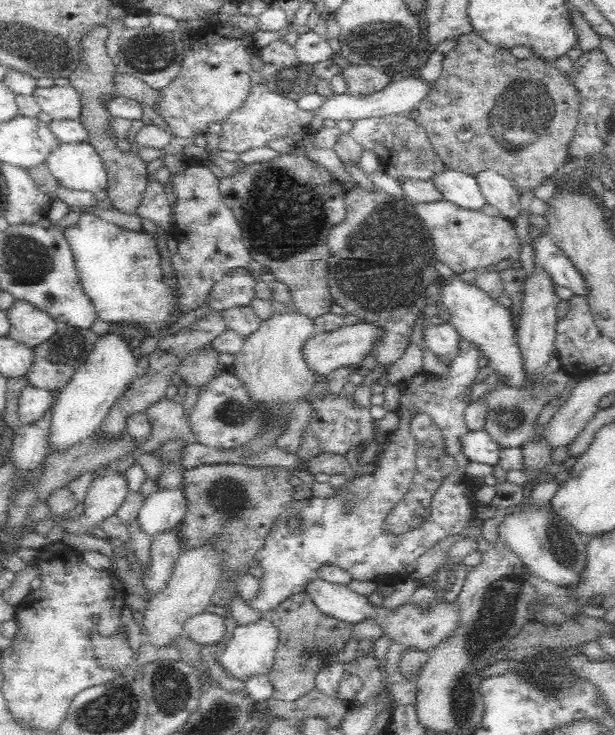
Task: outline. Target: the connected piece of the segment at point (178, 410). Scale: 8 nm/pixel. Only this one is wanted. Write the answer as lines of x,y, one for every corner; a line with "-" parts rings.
162,398
160,402
150,405
145,413
152,425
150,436
139,444
137,450
128,455
134,457
136,453
156,451
164,441
170,439
182,439
186,444
196,442
191,433
189,415
184,413
182,405
176,404
175,401

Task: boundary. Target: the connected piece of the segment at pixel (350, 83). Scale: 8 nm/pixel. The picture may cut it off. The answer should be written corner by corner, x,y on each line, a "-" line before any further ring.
348,63
341,73
347,84
347,92
354,96
376,92
393,79
384,70
370,65

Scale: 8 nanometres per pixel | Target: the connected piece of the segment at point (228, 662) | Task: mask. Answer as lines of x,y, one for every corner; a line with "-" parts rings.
268,615
257,622
238,626
233,631
232,639
226,642
227,646
215,656
217,656
217,662
219,662
229,675
245,682
249,676
270,674
272,666
274,666
278,642
279,631
276,629
276,626
273,626

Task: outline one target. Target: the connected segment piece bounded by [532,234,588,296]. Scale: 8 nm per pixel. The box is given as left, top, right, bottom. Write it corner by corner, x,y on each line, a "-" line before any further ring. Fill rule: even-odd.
548,235
538,236
532,247
536,255
534,258
536,267
542,267
558,288
562,286
570,288
574,295
588,294
587,286
579,270
572,265
568,256
564,255
564,252
549,239

